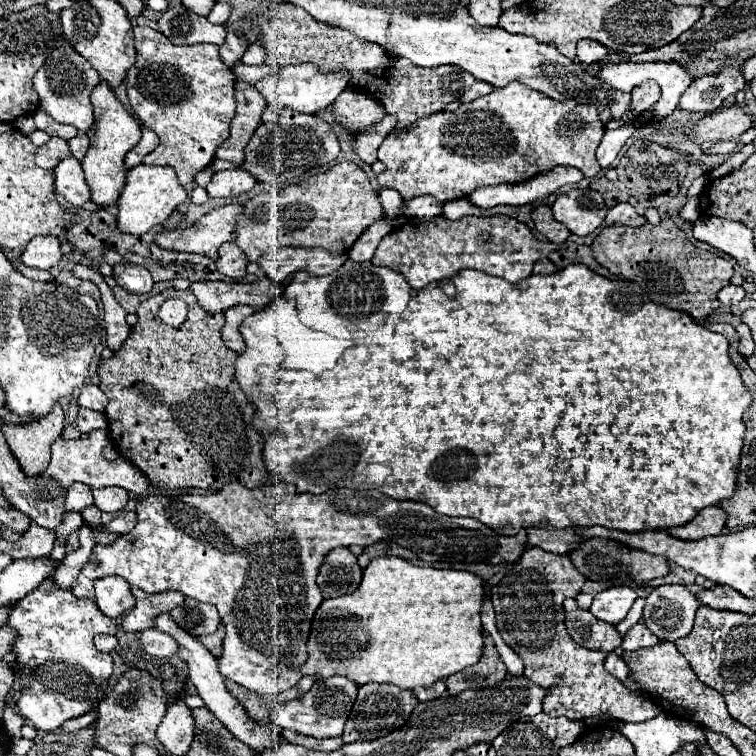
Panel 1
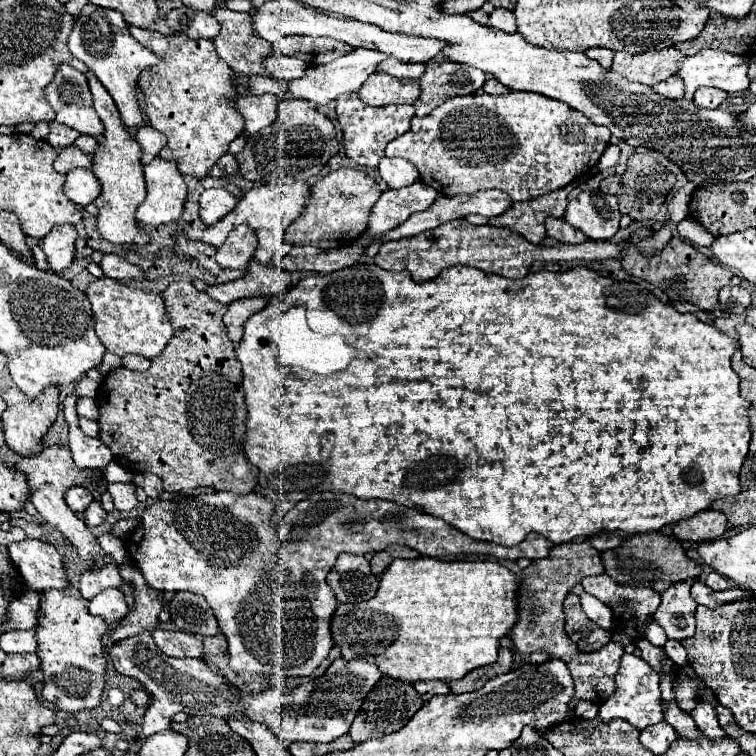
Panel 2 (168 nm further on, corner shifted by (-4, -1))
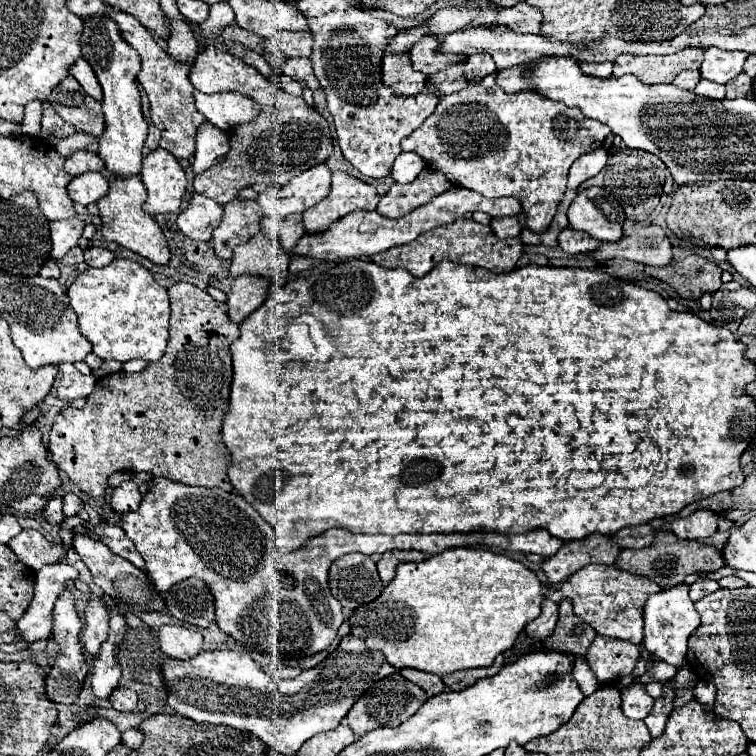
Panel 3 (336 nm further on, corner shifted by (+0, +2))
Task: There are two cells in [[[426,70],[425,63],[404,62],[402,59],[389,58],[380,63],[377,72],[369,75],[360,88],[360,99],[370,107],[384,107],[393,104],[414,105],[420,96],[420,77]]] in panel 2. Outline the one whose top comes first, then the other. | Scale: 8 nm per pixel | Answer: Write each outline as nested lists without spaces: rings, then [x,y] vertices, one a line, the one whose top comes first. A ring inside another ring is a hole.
[[[389,58],[380,63],[377,72],[385,72],[398,79],[409,78],[420,80],[426,70],[425,63],[404,62],[402,59]]]
[[[378,71],[367,77],[358,92],[360,99],[370,107],[384,107],[399,103],[414,105],[420,96],[420,80],[398,79]]]

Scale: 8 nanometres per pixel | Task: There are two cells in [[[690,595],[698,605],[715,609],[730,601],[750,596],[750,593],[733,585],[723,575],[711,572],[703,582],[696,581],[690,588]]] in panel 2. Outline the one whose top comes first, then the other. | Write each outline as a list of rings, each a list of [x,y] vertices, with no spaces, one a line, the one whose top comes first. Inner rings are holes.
[[[716,571],[711,572],[704,582],[705,585],[716,591],[727,590],[733,585],[730,580],[723,577],[723,575],[716,573]]]
[[[696,581],[690,588],[690,595],[698,605],[715,609],[715,607],[730,603],[730,601],[750,596],[750,593],[734,585],[727,590],[716,591],[705,585],[705,582]]]

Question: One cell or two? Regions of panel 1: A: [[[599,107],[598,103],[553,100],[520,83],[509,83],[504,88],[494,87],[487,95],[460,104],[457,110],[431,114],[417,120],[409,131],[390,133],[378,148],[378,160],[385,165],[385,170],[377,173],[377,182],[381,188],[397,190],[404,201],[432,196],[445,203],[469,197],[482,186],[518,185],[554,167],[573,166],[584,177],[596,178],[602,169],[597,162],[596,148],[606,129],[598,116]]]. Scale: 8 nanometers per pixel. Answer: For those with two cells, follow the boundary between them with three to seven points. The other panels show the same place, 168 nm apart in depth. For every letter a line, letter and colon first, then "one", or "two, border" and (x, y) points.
A: one

